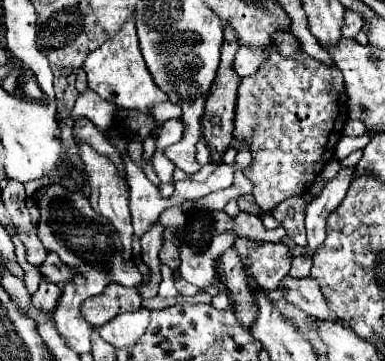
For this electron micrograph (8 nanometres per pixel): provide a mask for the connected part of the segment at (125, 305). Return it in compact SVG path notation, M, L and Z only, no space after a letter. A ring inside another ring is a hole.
M111 283L111 285L107 285L107 289L103 293L87 299L81 307L81 313L91 325L103 327L107 321L111 321L113 317L117 317L121 313L139 311L141 301L143 299L137 289L129 289L129 287Z

